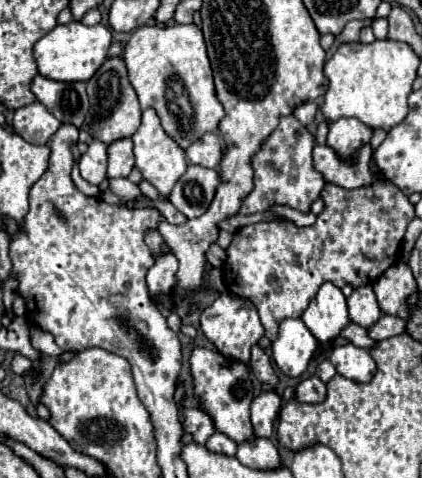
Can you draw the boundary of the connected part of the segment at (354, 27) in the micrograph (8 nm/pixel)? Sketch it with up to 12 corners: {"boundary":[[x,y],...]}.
{"boundary":[[353,20],[337,36],[339,42],[357,42],[359,30],[373,20]]}

